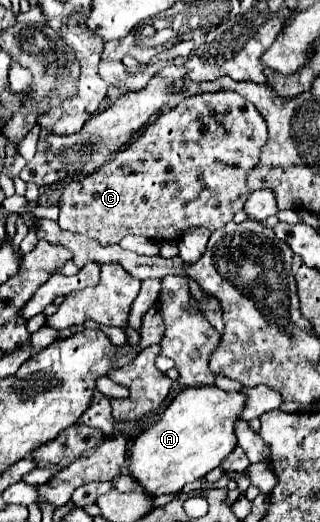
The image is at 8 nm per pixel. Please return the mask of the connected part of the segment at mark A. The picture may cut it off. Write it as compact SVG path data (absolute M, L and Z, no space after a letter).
M200 386L200 388L186 388L186 390L182 390L182 392L170 402L170 406L162 412L162 416L160 416L154 424L148 424L148 426L140 432L140 436L134 440L134 444L132 444L132 454L130 454L130 464L128 464L130 476L144 488L146 496L150 496L150 498L156 498L156 496L162 496L162 494L178 494L186 484L190 484L190 482L194 482L194 480L198 480L198 478L204 478L210 470L218 468L220 462L234 450L234 446L236 446L234 424L240 420L240 412L242 412L244 404L246 404L246 394L242 394L242 392L224 392L224 390L216 388L216 386Z

